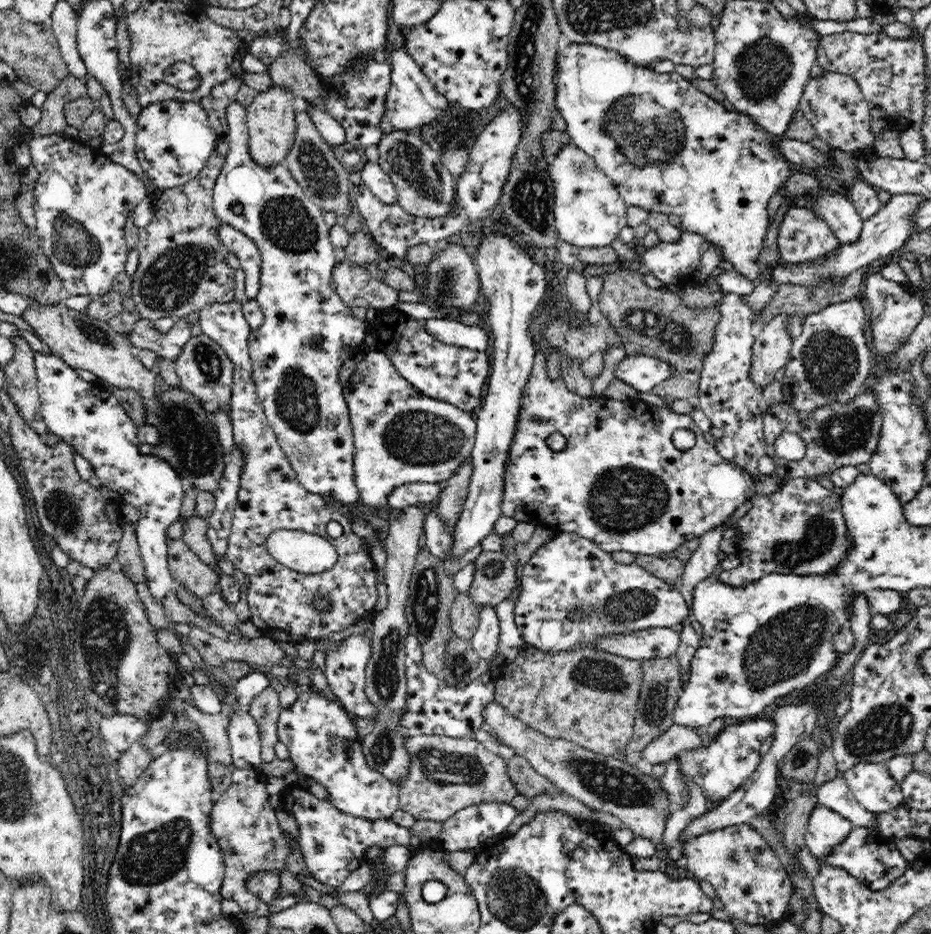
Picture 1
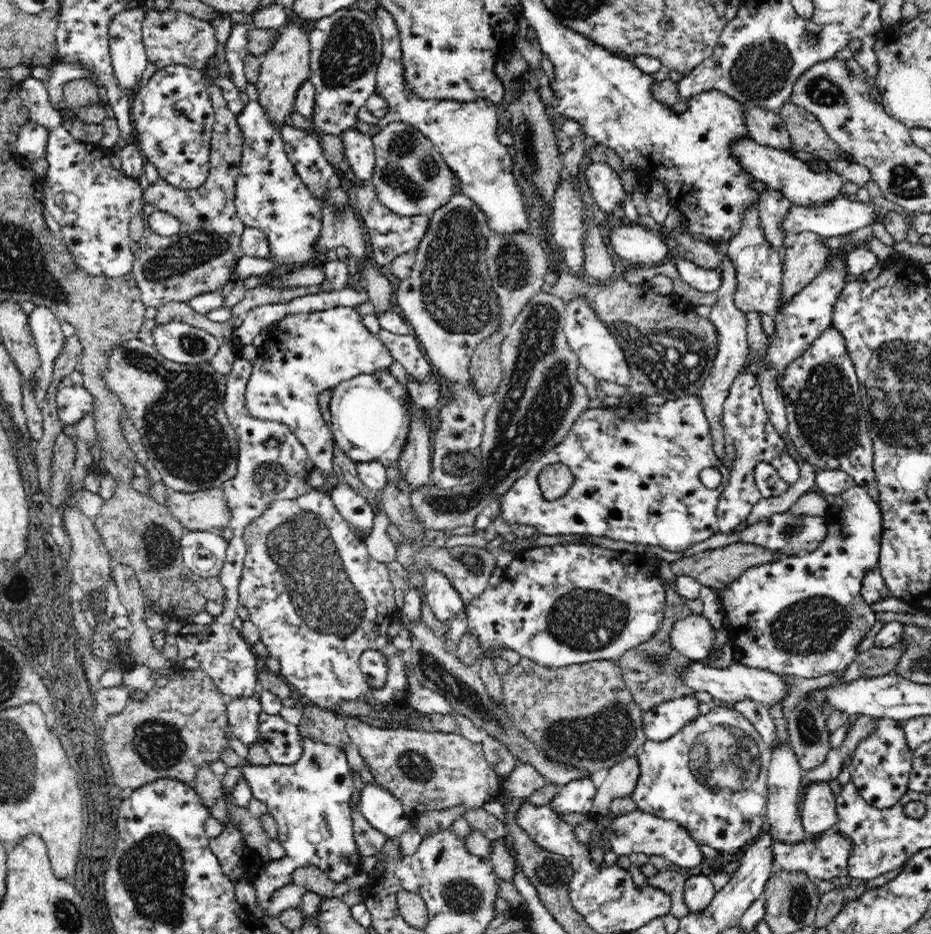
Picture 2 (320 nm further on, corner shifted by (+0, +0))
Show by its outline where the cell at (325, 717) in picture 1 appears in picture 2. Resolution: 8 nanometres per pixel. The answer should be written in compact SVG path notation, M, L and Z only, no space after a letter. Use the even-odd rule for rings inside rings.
M375 781L365 784L358 807L370 825L388 839L396 839L410 825L412 815L405 812L403 804L389 790Z

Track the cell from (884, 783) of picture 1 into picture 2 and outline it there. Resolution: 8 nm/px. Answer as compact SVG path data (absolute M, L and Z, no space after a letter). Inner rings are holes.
M878 719L875 731L860 741L854 749L849 765L851 779L864 800L878 809L887 809L896 804L908 790L910 770L913 766L913 750L906 742L903 722Z

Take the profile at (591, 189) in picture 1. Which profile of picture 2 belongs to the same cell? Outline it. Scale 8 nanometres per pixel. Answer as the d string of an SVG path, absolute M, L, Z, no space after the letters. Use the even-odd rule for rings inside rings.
M592 161L586 166L584 176L596 204L604 212L611 214L616 204L625 201L623 179L610 165Z

